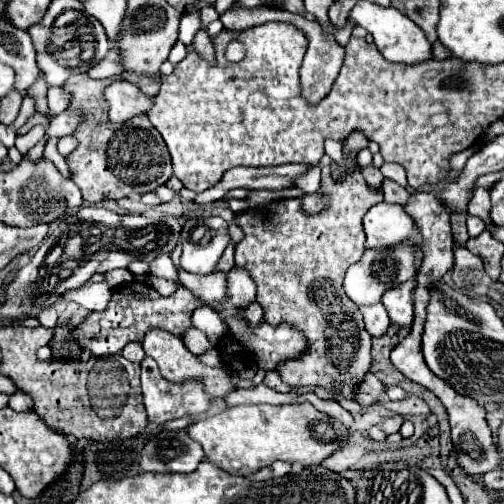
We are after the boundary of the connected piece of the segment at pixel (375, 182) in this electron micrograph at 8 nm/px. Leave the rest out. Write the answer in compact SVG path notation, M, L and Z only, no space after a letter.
M375 165L361 167L361 175L363 175L363 179L365 179L369 185L373 185L373 187L379 187L381 181L383 181L383 175L381 175L381 171L379 171Z

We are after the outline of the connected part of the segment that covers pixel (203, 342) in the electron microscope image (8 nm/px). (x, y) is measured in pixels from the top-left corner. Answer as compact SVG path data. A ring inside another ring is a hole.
M195 327L185 329L183 341L185 341L185 345L187 345L187 349L189 349L191 353L199 353L199 351L203 351L203 349L211 349L205 333L199 331L199 329L195 329Z

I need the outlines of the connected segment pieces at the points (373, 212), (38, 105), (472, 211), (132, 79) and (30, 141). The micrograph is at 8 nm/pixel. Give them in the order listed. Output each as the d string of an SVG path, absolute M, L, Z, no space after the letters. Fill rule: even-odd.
M373 205L363 217L363 229L367 235L367 249L397 247L403 241L411 241L413 247L421 251L421 233L401 205Z
M39 77L39 79L27 89L27 95L33 97L35 109L37 109L39 113L43 113L43 115L49 117L49 119L53 117L53 115L49 113L49 109L47 109L47 83L45 83L43 77Z
M477 187L471 201L469 201L469 215L475 215L483 221L489 219L489 209L491 209L491 203L489 203L489 189L483 189L483 187Z
M127 73L127 77L125 77L129 83L133 83L133 85L137 85L149 99L153 99L155 95L157 95L157 91L159 91L159 85L161 83L157 83L157 81L151 81L151 79L147 79L147 77L143 77L143 75L137 75L137 73Z
M35 125L29 133L25 133L25 135L21 135L21 137L17 137L17 141L15 141L15 147L19 149L19 153L21 155L25 155L41 137L43 137L43 133L45 133L45 129L41 129L41 125Z

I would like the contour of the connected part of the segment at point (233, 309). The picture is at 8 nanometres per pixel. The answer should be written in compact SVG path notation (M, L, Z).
M231 269L227 273L227 301L215 305L219 313L235 313L237 317L243 317L239 313L239 305L247 305L247 301L255 301L255 283L243 269Z

